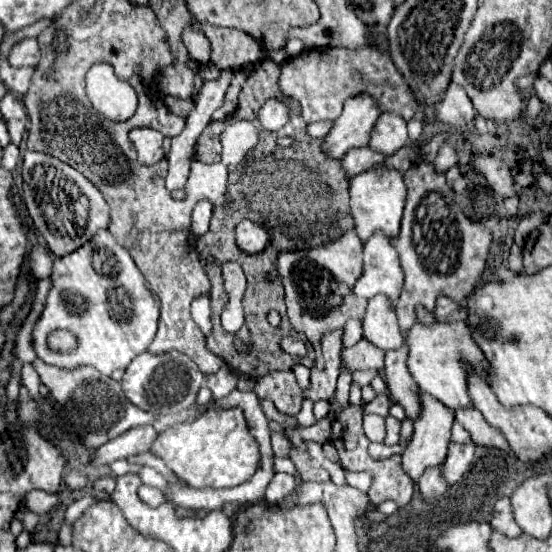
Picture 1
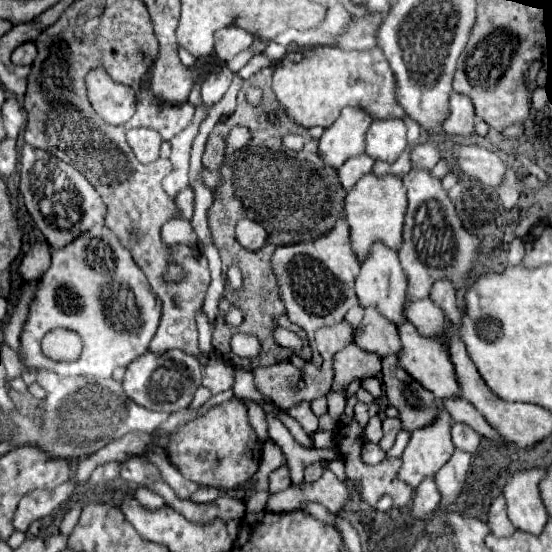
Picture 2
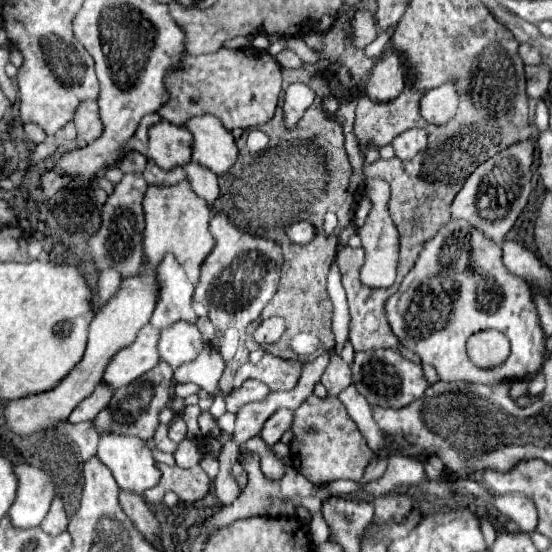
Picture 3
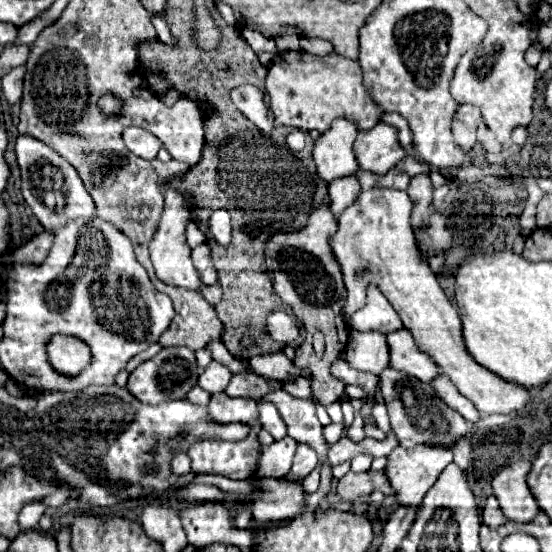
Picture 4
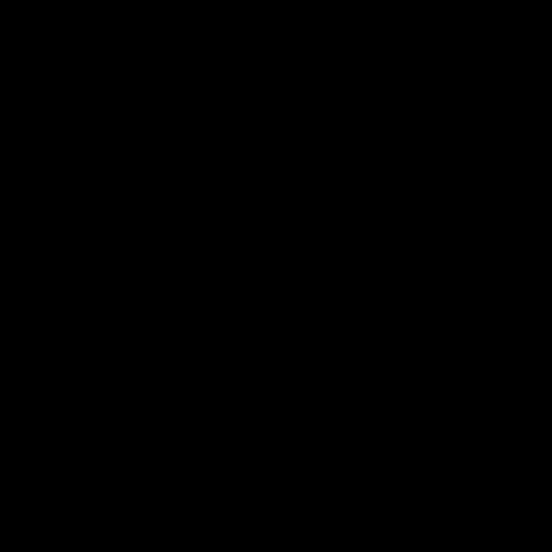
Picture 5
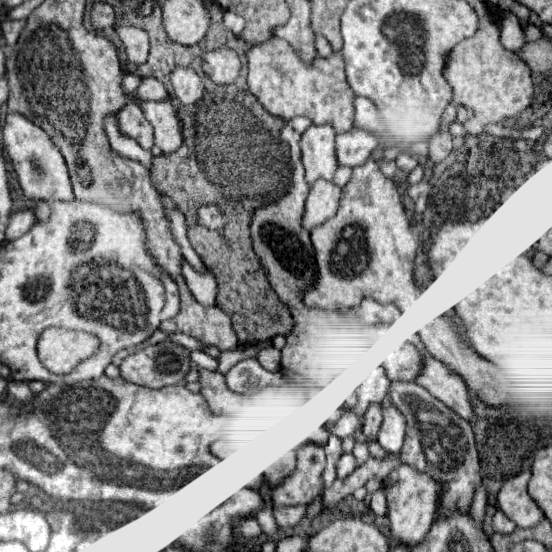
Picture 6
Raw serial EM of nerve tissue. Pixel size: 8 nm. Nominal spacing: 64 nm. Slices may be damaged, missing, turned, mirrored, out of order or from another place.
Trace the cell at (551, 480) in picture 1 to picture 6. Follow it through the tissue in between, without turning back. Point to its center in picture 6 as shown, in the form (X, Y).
(514, 499)

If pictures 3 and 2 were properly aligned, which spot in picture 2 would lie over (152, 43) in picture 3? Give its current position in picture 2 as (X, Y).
(399, 43)

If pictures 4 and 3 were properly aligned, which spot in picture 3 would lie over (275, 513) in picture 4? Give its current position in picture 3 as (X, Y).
(276, 513)

